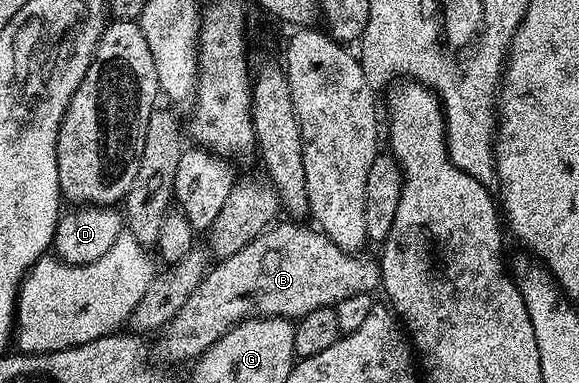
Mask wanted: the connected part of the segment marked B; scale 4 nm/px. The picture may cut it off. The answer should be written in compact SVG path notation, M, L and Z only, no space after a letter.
M285 219L269 226L254 241L247 243L243 251L235 251L235 255L220 258L208 270L202 282L188 296L186 303L171 319L157 338L157 353L165 361L189 361L201 356L221 338L232 325L238 325L246 317L254 314L262 317L283 317L296 319L303 315L311 315L311 311L336 307L343 299L351 299L351 295L373 293L381 284L381 266L366 255L348 253L339 248L326 233L316 227L308 229L305 223L296 223Z

